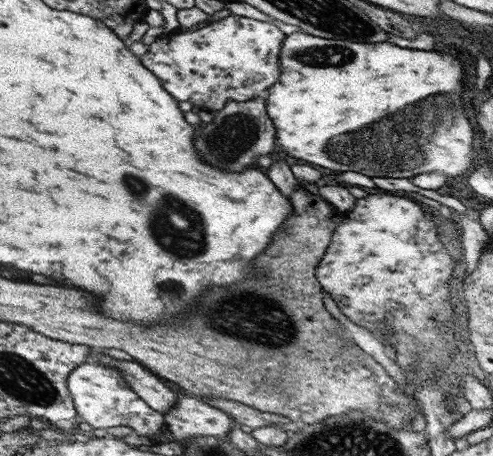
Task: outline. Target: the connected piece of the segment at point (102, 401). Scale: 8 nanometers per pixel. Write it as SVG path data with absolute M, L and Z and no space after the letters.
M96 360L85 362L74 368L66 381L77 414L82 416L84 422L88 422L96 433L100 430L100 434L103 434L102 430L114 426L128 426L138 436L151 439L166 425L164 415L150 408L140 395L132 390L124 375L110 365L104 365Z

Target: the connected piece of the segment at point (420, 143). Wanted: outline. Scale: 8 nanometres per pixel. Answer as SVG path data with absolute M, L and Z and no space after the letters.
M294 32L286 35L280 47L280 77L276 83L272 84L263 95L266 100L266 110L270 120L274 122L276 128L276 144L278 148L282 148L282 152L286 156L304 160L304 162L312 162L314 165L328 168L335 173L342 172L360 172L366 174L370 178L380 176L380 178L404 178L415 177L425 172L444 172L446 176L457 178L464 175L464 172L470 170L474 166L474 148L472 146L474 140L474 131L472 124L469 122L464 102L461 98L464 93L464 64L460 62L460 58L455 58L449 53L437 50L408 50L408 48L400 48L394 44L356 44L351 38L344 40L334 40L312 36L304 32Z

